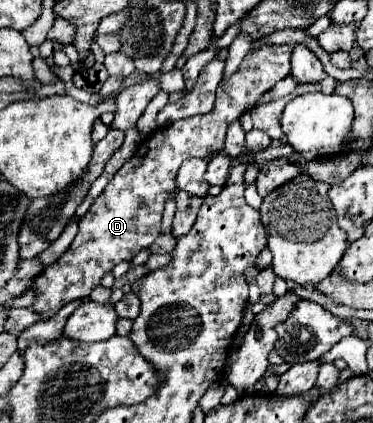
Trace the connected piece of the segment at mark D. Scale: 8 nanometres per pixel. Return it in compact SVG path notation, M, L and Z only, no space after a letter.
M263 45L257 51L251 51L241 61L239 69L219 83L215 109L211 113L175 121L147 137L145 147L137 147L135 155L115 173L105 191L79 221L79 233L67 253L33 281L31 289L37 293L37 299L31 309L43 321L51 319L63 305L89 297L91 291L101 283L103 275L109 273L117 263L131 261L141 249L147 249L161 235L163 207L167 197L177 191L175 175L181 163L189 157L209 157L211 149L219 149L223 145L227 127L237 121L243 111L263 93L273 89L277 81L285 79L289 69L289 45Z

